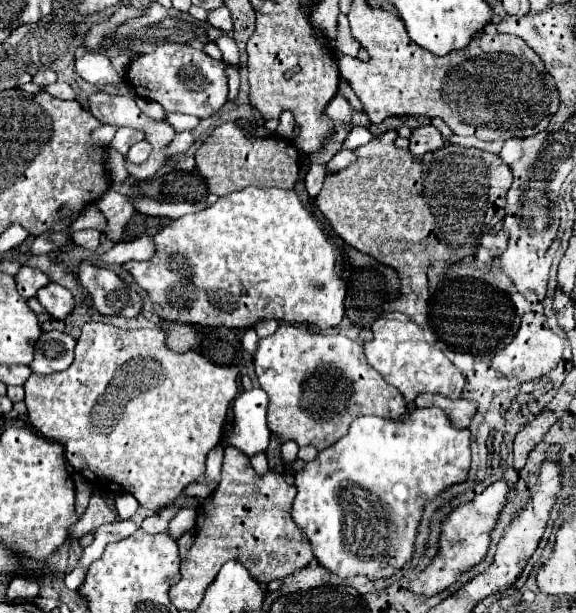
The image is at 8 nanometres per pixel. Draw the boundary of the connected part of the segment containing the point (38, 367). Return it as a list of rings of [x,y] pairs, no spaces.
[[[42,333],[34,345],[34,359],[30,363],[32,373],[48,375],[68,369],[74,359],[74,345],[76,341],[66,333]]]

